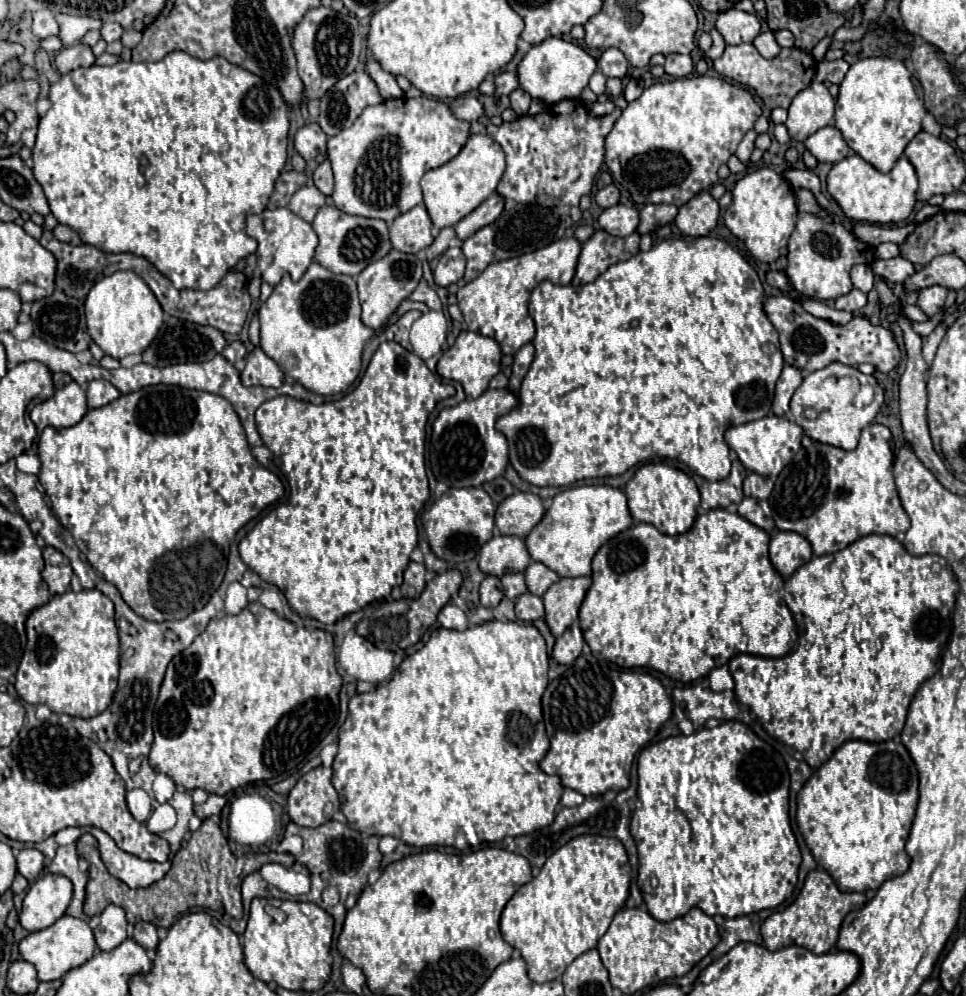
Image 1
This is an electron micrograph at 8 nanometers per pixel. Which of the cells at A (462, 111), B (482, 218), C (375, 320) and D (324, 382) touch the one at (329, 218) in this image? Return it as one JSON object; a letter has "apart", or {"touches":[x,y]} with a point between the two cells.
{"A":"apart","B":"apart","C":{"touches":[373,261]},"D":{"touches":[333,271]}}

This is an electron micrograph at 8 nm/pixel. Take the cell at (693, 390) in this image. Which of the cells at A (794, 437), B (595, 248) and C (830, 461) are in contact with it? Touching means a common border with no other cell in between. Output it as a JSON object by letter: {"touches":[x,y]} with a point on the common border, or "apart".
{"A":{"touches":[738,425]},"B":{"touches":[604,271]},"C":"apart"}

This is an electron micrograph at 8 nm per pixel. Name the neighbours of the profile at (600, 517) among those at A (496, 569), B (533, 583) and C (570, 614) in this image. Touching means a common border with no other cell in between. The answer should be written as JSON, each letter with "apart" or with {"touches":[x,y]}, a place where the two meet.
{"A":{"touches":[527,550]},"B":{"touches":[547,567]},"C":{"touches":[576,576]}}

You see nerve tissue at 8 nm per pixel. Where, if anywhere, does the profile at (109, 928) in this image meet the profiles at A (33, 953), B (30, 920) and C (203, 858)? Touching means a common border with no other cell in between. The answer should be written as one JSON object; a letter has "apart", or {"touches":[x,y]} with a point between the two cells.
{"A":{"touches":[95,940]},"B":"apart","C":{"touches":[119,907]}}

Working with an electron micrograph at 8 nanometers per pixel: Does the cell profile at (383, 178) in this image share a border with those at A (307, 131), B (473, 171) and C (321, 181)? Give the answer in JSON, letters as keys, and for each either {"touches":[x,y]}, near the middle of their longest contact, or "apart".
{"A":{"touches":[326,146]},"B":{"touches":[439,166]},"C":{"touches":[332,174]}}

